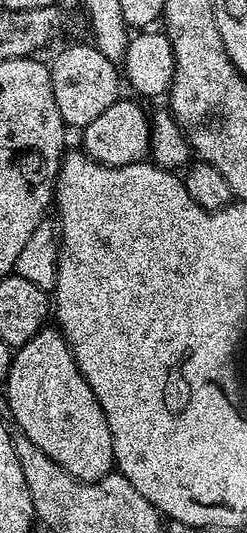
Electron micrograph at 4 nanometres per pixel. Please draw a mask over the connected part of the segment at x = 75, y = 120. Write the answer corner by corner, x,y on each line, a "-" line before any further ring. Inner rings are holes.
92,43
73,44
65,48
54,60
49,69
51,90
55,94
55,106
70,129
84,130
107,106
111,106
122,95
123,76
118,65
112,64

